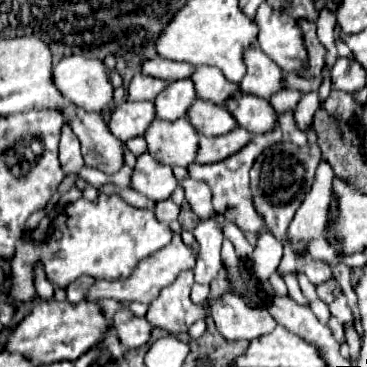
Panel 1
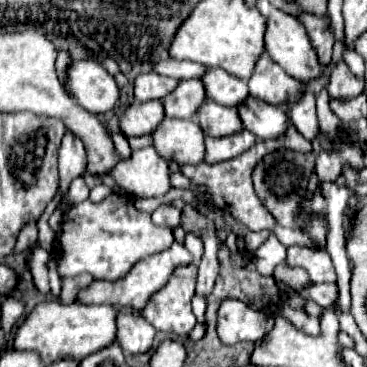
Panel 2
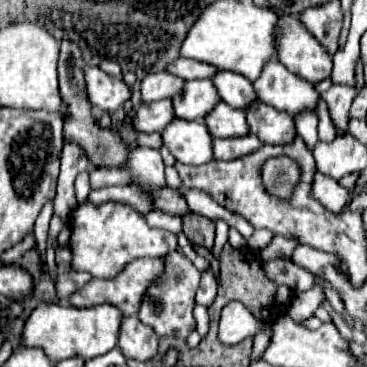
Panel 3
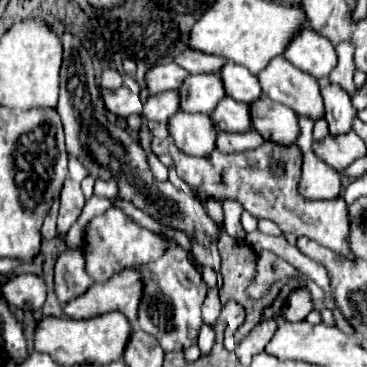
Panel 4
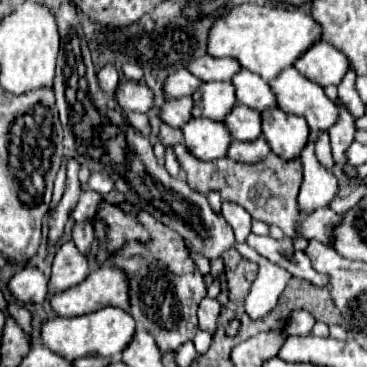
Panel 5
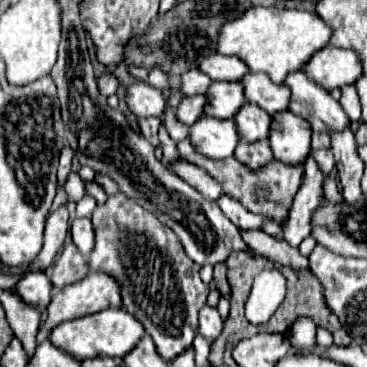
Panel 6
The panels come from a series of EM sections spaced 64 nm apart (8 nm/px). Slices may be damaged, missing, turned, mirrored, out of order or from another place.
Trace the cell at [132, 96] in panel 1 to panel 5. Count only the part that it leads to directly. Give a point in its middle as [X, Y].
[180, 84]

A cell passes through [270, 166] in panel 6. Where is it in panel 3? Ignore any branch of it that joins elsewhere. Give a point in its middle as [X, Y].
[237, 186]

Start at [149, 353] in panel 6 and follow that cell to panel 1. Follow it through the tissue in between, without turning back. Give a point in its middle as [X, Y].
[134, 333]

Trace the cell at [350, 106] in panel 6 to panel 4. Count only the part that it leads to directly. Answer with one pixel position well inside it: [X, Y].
[343, 76]

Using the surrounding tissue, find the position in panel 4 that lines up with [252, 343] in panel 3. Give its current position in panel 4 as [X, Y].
[249, 336]

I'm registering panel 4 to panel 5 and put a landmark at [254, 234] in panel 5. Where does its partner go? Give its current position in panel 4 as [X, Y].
[251, 227]

